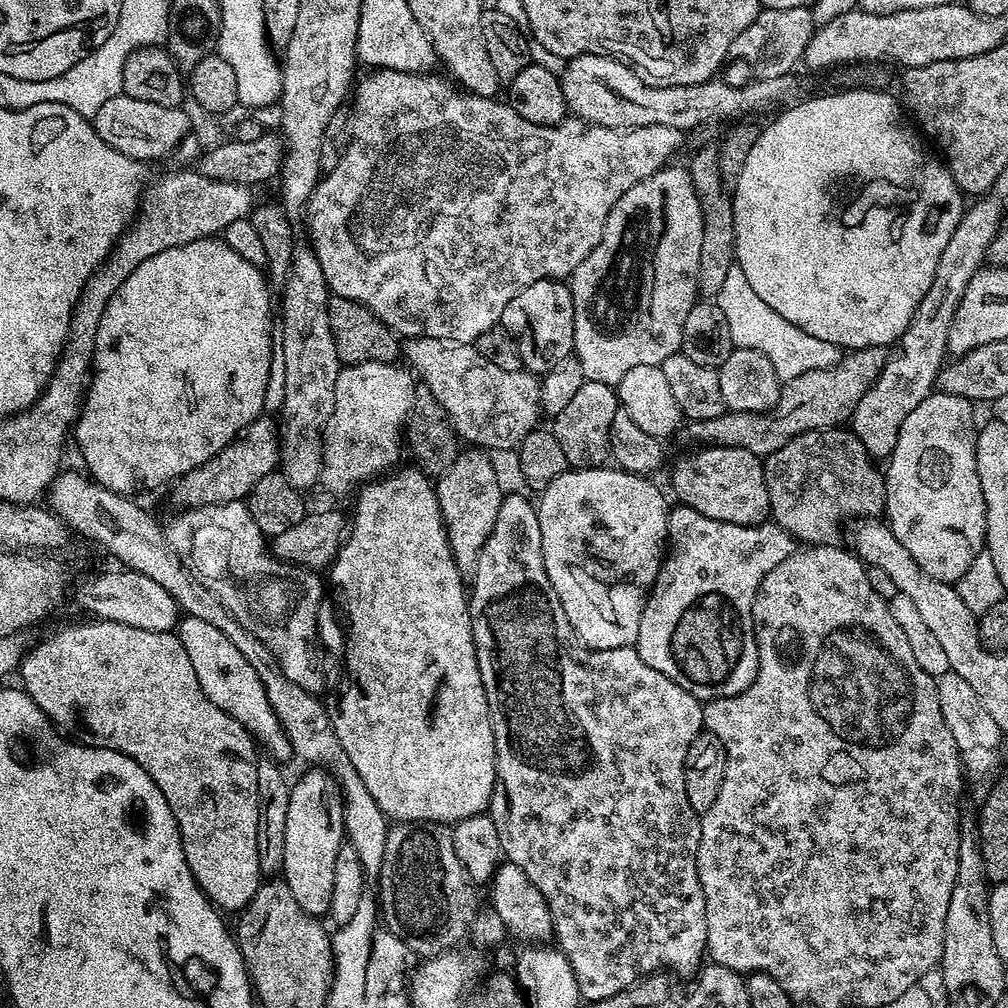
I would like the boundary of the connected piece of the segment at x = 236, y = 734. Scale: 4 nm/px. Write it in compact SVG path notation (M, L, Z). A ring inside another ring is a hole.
M88 618L85 621L85 624L68 624L65 628L50 633L45 640L38 641L33 648L31 645L20 662L18 677L20 676L21 681L19 680L19 683L31 700L46 713L53 725L65 724L66 727L72 728L76 724L76 715L80 712L81 718L84 719L84 732L88 735L85 736L87 743L93 748L118 750L134 758L134 762L138 762L138 766L142 766L142 770L146 770L146 774L154 778L158 790L162 790L166 798L168 811L174 814L176 831L182 838L184 862L194 874L198 886L217 909L225 913L239 913L250 902L250 898L254 898L254 894L260 889L262 883L262 873L258 862L258 770L256 769L258 745L256 741L244 729L242 722L234 722L234 718L230 718L226 710L218 710L218 706L214 706L214 702L206 698L202 686L198 686L198 674L194 674L194 666L186 655L186 646L182 646L180 637L175 631L138 630L138 626L122 626L118 622L95 618Z

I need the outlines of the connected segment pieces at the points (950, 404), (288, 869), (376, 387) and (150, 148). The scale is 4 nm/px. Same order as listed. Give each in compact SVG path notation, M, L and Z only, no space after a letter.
M936 390L932 395L927 396L922 402L918 402L918 407L914 409L906 418L906 422L902 422L902 426L898 430L898 442L894 446L891 456L887 457L886 471L884 472L884 489L886 490L886 498L884 499L884 512L886 513L886 523L891 528L894 538L898 538L898 542L902 542L902 546L906 546L906 550L910 550L910 558L914 558L914 562L918 562L918 566L922 566L922 570L926 570L926 574L930 574L930 578L938 578L942 582L955 585L956 581L962 578L962 574L966 574L966 570L970 570L970 562L974 562L974 558L980 552L985 551L986 541L986 502L982 498L982 486L978 482L978 462L976 461L976 433L978 431L978 419L972 413L974 408L973 401L966 398L958 398L951 396L945 392Z
M315 766L300 781L291 785L290 807L286 809L286 854L283 880L294 894L294 902L306 914L317 918L328 916L330 898L334 895L334 862L338 850L346 843L344 834L344 793L335 776Z
M362 362L341 367L334 386L334 410L324 431L324 465L320 471L320 484L326 491L355 493L361 486L393 471L401 463L402 433L414 406L418 384L413 373L400 366L396 362Z
M123 94L110 98L96 116L91 117L94 130L102 142L114 146L122 154L135 160L153 162L163 156L171 157L176 148L189 135L188 116L183 107L157 106L154 102L138 102Z

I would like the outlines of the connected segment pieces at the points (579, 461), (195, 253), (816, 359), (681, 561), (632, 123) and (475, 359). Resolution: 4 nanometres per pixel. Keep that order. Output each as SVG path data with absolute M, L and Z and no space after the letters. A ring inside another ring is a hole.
M585 380L574 393L574 399L554 417L550 431L558 438L558 446L566 453L566 462L572 468L599 468L610 460L610 426L618 407L615 387L611 384Z
M209 238L186 242L186 246L174 246L174 250L154 254L154 258L146 258L146 262L142 262L142 266L138 266L138 270L134 270L134 274L130 274L130 278L126 278L122 286L118 286L102 314L102 322L98 322L96 352L92 355L90 365L90 387L74 426L74 444L76 440L80 456L88 467L87 475L91 479L103 488L121 494L136 494L132 492L146 492L168 483L171 485L190 470L205 464L211 456L216 456L241 435L244 429L261 419L266 398L265 387L270 378L270 362L274 358L274 304L272 308L267 283L269 281L265 273L246 262L246 258L240 257L235 250L230 250L223 239Z
M735 262L730 266L722 290L714 300L726 316L733 345L766 354L766 358L770 358L770 366L774 366L774 374L778 374L782 382L798 378L798 374L806 374L809 370L832 368L840 360L842 350L838 345L822 342L822 338L814 338L814 334L798 330L798 326L794 326L794 322L786 322L778 310L770 310L770 306L754 294L754 286L746 282L746 274L742 274L739 264Z
M677 503L668 513L666 555L652 583L648 601L644 603L642 622L638 622L634 647L642 662L654 666L658 674L666 674L670 682L678 682L682 690L694 694L694 698L702 702L742 694L758 674L758 646L752 621L758 586L778 562L786 562L797 548L797 540L774 522L750 526L718 522L706 518L706 514L698 514L698 510L690 506Z
M582 54L571 57L565 63L559 78L562 94L566 94L568 111L577 120L607 128L670 126L676 132L688 134L691 128L710 120L732 122L737 118L751 117L748 116L751 112L781 109L798 97L805 97L808 84L796 75L795 71L791 71L778 78L753 78L746 86L726 86L723 78L690 86L650 86L620 60L598 54Z
M409 336L402 344L403 359L410 365L411 371L422 381L423 387L446 410L456 428L456 434L465 445L475 446L481 450L515 449L526 438L526 434L537 431L539 420L542 420L540 407L540 380L527 370L515 372L502 370L482 358L475 343L463 344L450 342L442 338L426 338L425 336Z

